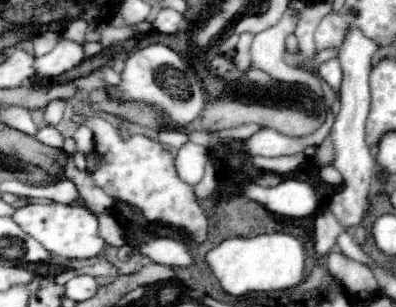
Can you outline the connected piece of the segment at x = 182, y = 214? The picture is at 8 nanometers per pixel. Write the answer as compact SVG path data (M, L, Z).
M88 117L84 125L92 129L94 150L104 159L104 165L94 171L94 183L100 189L104 189L112 199L138 207L148 221L182 227L186 235L190 235L198 243L206 239L208 219L204 215L204 209L198 205L198 197L192 187L178 177L170 151L144 135L134 135L124 141L116 133L116 129L102 117Z

